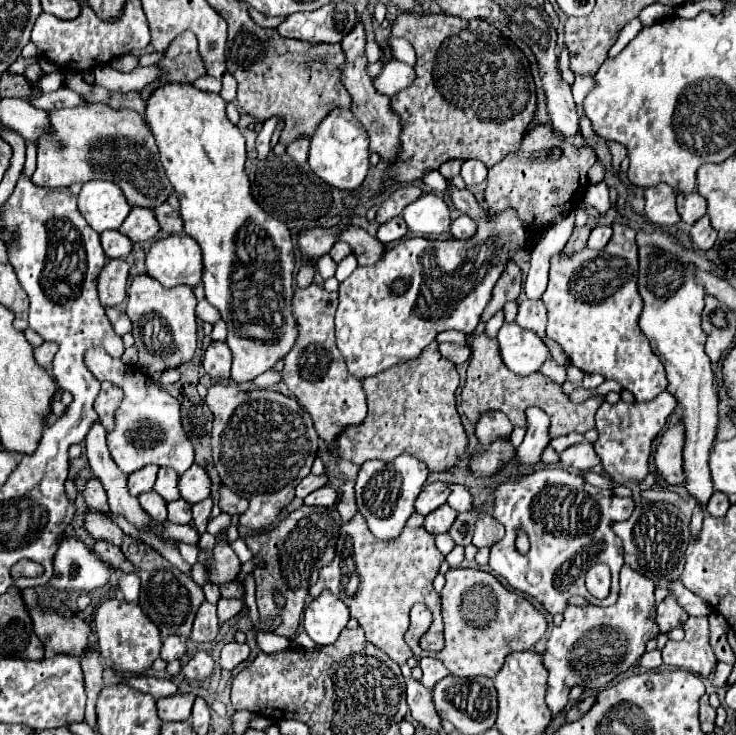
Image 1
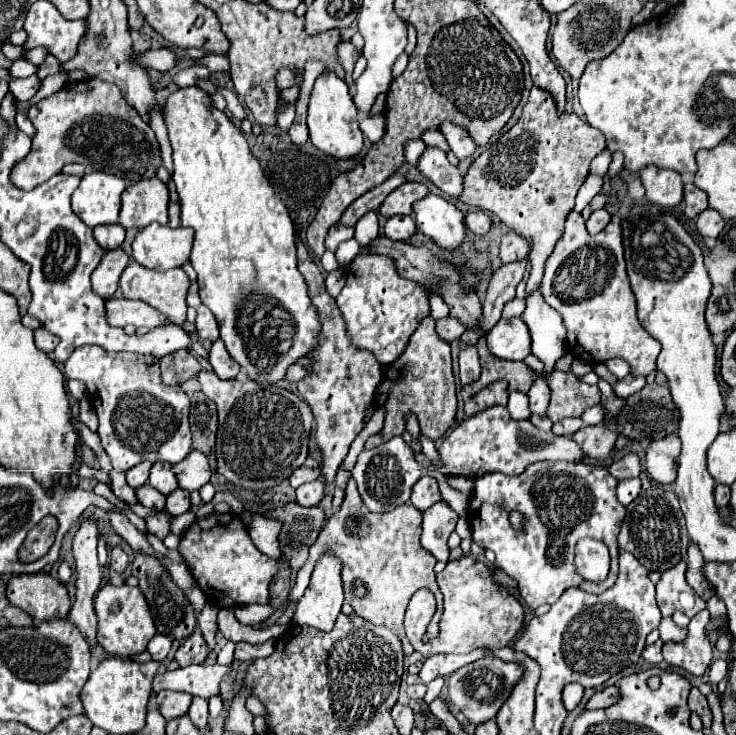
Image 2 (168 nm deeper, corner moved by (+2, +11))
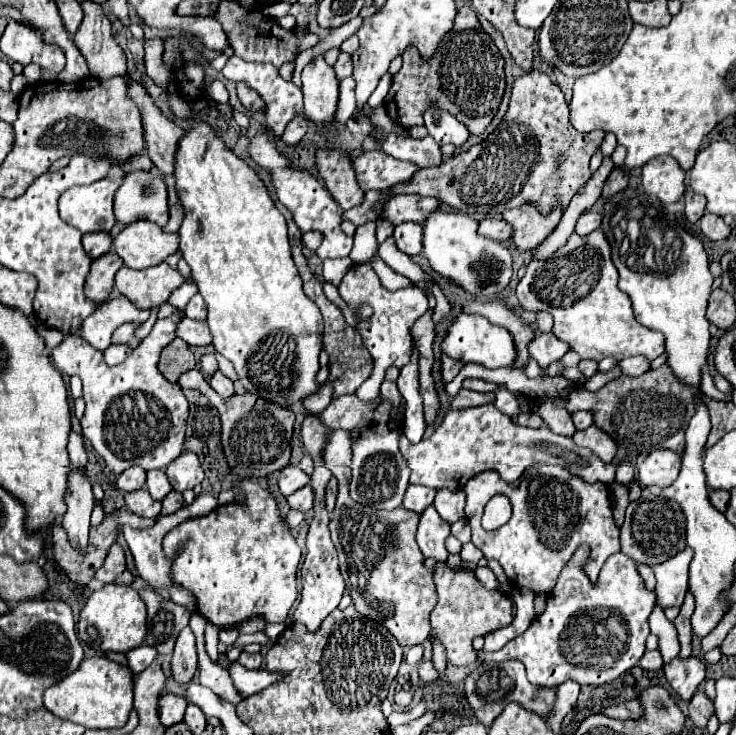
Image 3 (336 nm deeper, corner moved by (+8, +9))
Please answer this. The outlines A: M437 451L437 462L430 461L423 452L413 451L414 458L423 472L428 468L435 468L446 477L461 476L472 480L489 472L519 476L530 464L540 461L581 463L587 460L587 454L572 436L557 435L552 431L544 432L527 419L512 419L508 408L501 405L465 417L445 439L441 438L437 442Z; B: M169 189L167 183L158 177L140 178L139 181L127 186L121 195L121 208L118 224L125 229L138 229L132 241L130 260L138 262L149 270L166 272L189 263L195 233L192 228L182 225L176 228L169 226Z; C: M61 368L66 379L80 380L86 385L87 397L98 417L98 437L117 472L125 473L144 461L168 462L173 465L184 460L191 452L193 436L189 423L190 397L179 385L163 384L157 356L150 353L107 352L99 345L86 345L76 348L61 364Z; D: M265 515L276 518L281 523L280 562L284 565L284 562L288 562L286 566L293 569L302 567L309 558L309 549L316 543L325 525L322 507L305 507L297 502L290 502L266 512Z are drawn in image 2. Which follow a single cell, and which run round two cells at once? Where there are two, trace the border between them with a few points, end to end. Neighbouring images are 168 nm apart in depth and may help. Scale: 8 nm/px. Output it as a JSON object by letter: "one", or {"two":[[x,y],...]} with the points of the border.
{"A":"one","B":{"two":[[168,225],[152,222],[138,229]]},"C":"one","D":"one"}

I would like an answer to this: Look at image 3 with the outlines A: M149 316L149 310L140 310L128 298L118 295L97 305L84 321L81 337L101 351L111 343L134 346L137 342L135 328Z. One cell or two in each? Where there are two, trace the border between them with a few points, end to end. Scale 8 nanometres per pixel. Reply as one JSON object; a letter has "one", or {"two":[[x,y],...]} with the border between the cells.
{"A":{"two":[[135,326],[131,322],[123,323],[111,335],[111,342]]}}

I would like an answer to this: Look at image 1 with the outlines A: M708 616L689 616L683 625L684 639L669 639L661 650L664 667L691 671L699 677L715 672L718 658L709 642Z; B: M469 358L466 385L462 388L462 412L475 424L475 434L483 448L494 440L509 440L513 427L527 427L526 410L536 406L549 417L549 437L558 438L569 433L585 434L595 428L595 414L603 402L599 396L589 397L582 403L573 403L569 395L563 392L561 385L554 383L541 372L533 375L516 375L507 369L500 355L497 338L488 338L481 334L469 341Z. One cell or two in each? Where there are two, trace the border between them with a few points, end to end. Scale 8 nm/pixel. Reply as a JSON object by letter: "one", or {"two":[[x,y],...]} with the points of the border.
{"A":"one","B":{"two":[[475,423],[488,410],[499,409],[513,426]]}}

